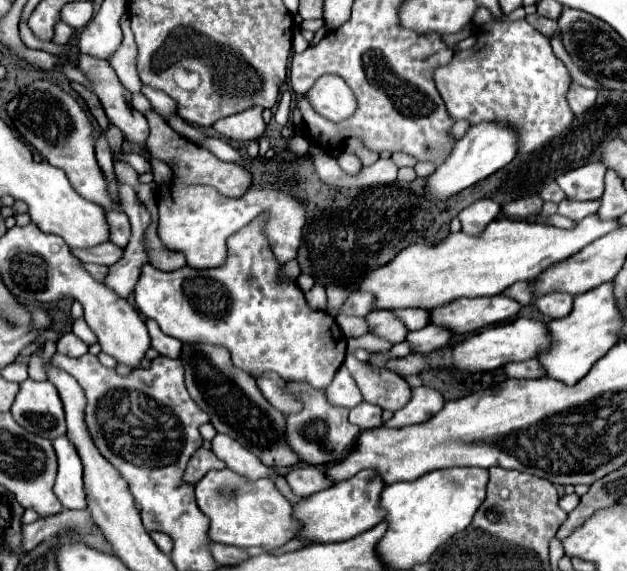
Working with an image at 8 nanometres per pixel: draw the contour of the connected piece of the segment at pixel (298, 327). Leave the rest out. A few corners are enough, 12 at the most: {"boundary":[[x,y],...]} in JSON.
{"boundary":[[267,216],[217,268],[145,264],[135,304],[251,374],[327,388],[335,318],[283,278]]}

